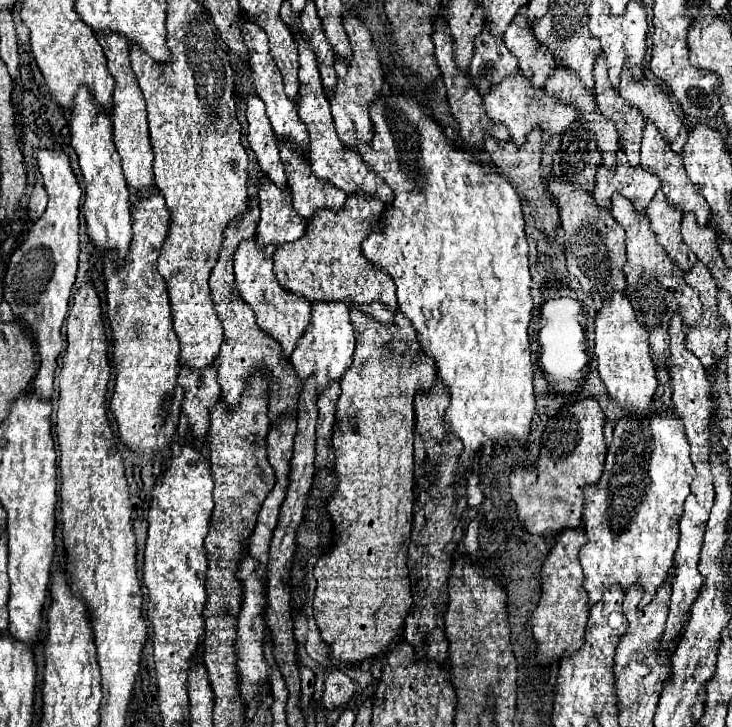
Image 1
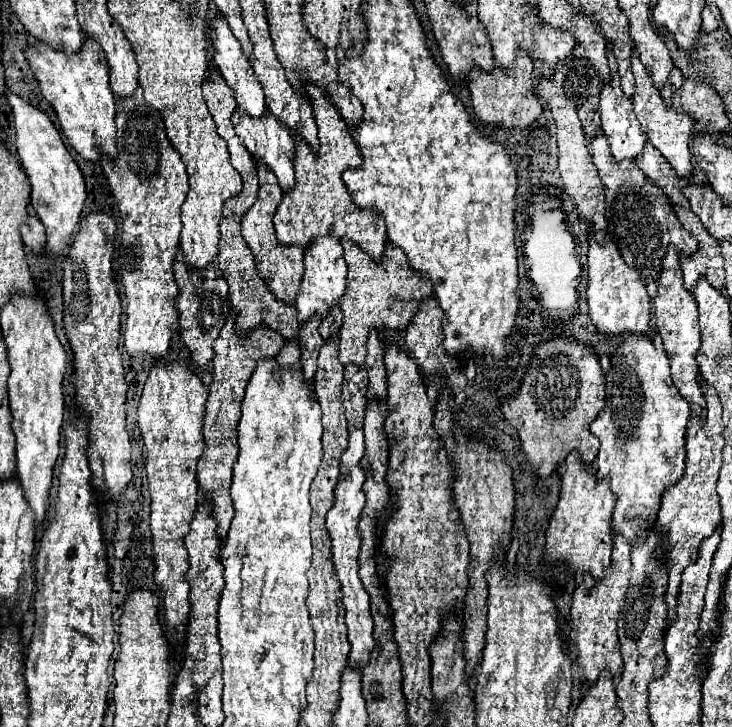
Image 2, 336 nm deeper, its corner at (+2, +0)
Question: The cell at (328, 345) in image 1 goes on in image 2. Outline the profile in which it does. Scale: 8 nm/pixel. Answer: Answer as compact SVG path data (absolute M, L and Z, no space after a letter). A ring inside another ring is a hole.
M333 235L311 239L311 245L305 249L305 275L301 279L301 287L295 299L295 305L299 309L299 321L307 321L313 313L327 317L331 307L335 307L341 295L345 293L345 277L347 277L347 265L343 259L341 241Z

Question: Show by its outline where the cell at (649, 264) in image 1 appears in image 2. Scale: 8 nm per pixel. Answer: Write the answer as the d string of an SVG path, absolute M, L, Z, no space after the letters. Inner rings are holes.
M597 129L595 137L591 139L591 155L593 163L599 169L599 177L605 185L605 197L607 197L607 233L617 243L623 259L635 267L645 285L653 285L659 279L661 273L661 261L665 257L667 245L675 245L679 253L693 253L697 249L697 239L681 227L681 221L677 219L673 207L669 205L667 195L657 187L649 177L637 167L635 161L615 161L609 143L603 137L603 131Z

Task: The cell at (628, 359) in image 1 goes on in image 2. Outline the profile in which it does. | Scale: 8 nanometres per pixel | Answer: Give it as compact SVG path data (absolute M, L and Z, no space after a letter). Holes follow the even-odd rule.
M593 231L589 233L589 281L587 281L587 301L589 315L599 331L613 333L647 333L649 331L649 313L651 313L651 297L647 287L641 281L641 275L635 267L629 267L617 245L611 237L605 237L603 243L597 243Z

